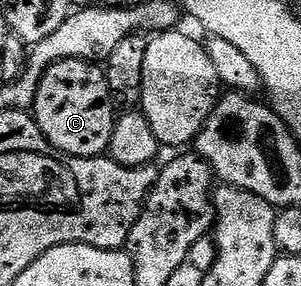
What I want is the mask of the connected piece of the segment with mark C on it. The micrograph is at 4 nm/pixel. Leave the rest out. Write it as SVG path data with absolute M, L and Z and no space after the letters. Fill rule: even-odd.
M62 60L49 66L37 86L33 115L44 138L59 152L67 156L104 155L110 149L117 119L106 71L90 60Z

